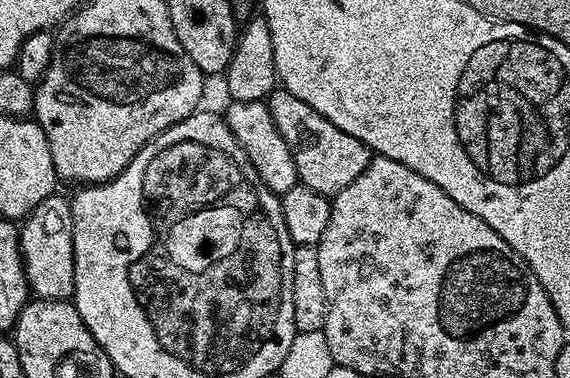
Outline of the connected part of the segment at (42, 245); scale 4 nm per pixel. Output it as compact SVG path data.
M65 196L45 198L28 213L19 230L19 249L27 272L30 292L45 301L62 301L75 292L75 260L73 259L73 211Z

